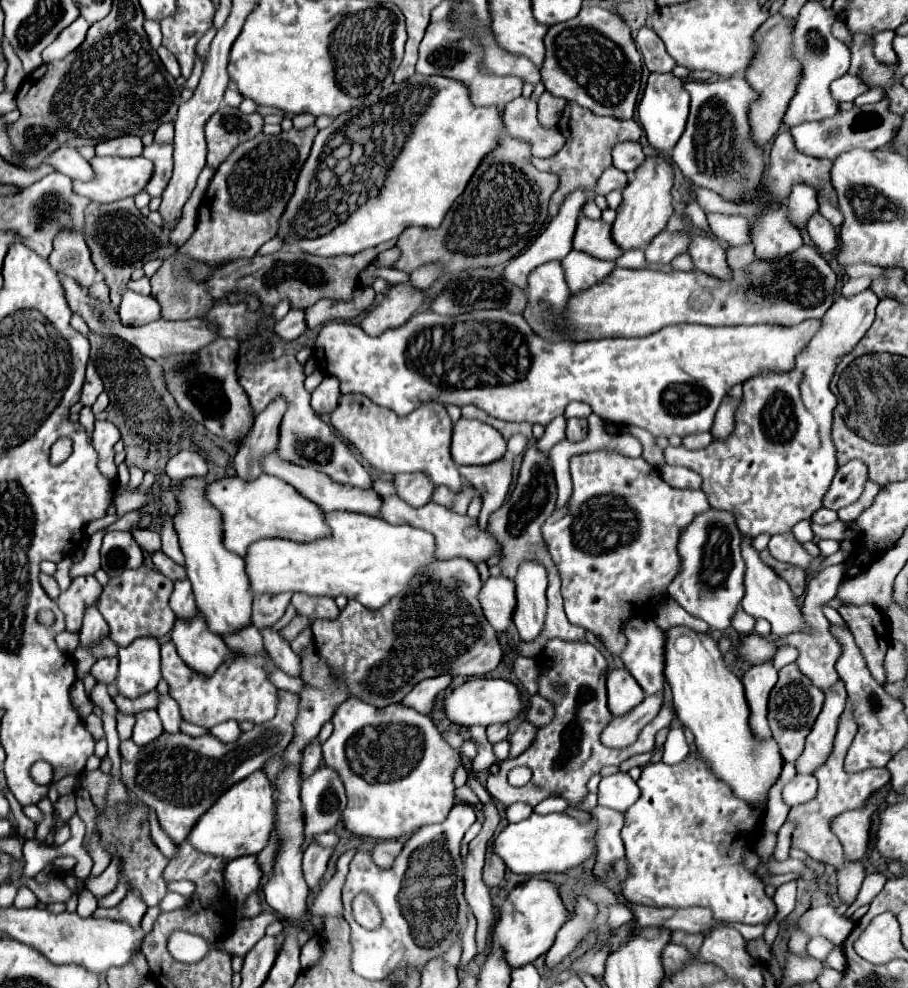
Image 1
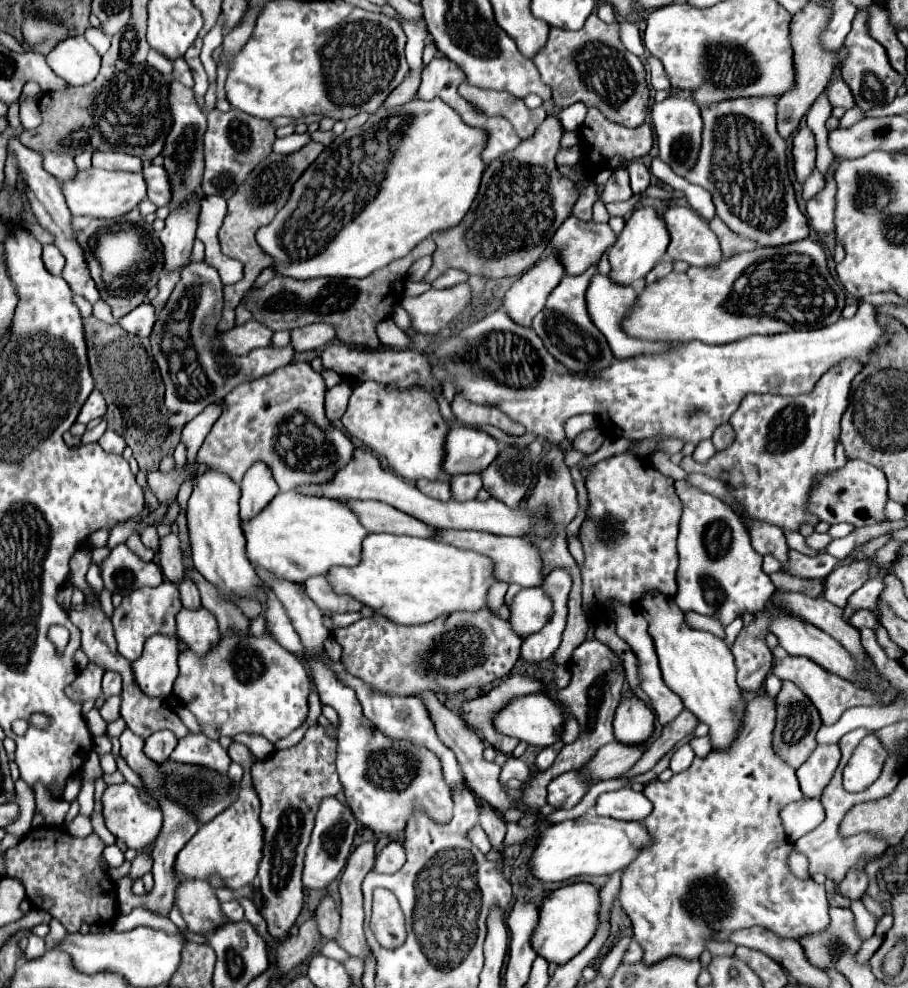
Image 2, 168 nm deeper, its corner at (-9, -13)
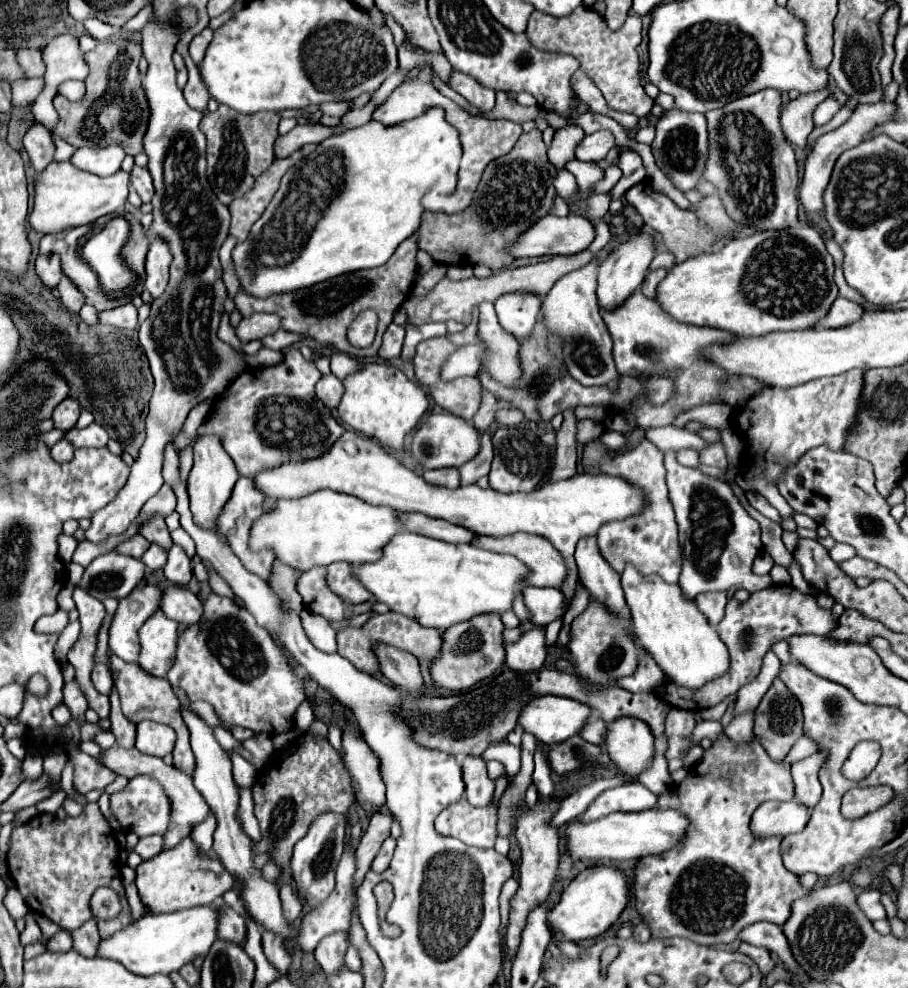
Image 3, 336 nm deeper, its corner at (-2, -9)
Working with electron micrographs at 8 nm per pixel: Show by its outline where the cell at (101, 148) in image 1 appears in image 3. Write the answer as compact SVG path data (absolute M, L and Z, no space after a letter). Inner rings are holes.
M118 145L112 147L104 147L104 149L90 149L90 147L80 147L74 151L70 163L96 173L96 175L112 175L120 169L120 163L124 159L124 149L120 149Z

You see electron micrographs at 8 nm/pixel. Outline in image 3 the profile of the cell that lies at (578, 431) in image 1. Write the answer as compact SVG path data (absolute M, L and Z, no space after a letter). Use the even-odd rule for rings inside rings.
M582 419L578 423L578 441L580 441L580 445L584 445L584 443L596 439L596 437L600 437L602 433L604 433L604 425L598 423L598 421Z

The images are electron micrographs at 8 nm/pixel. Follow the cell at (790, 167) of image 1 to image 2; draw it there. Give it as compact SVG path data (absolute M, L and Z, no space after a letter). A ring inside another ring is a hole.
M801 127L793 137L793 169L801 185L815 169L815 137L809 127Z

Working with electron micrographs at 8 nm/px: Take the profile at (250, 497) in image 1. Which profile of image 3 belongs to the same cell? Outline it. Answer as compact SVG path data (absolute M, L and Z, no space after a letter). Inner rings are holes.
M322 489L300 499L276 501L276 507L254 523L250 547L254 551L268 547L282 563L300 571L308 571L314 565L326 567L336 561L354 565L378 561L382 557L384 545L400 531L404 531L404 525L396 509L370 505L358 497Z

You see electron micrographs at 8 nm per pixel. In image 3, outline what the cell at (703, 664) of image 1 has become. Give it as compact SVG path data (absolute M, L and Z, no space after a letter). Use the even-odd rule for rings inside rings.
M632 563L624 567L622 589L632 613L632 631L642 647L652 653L664 675L680 687L698 689L708 681L720 677L730 667L726 645L720 641L716 629L700 613L696 601L684 597L680 585L668 585L660 575L642 575Z

